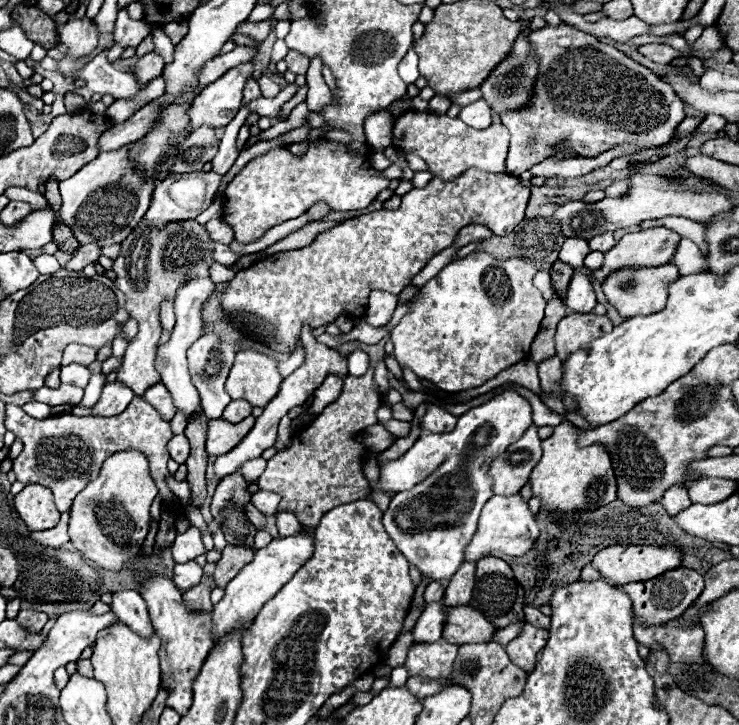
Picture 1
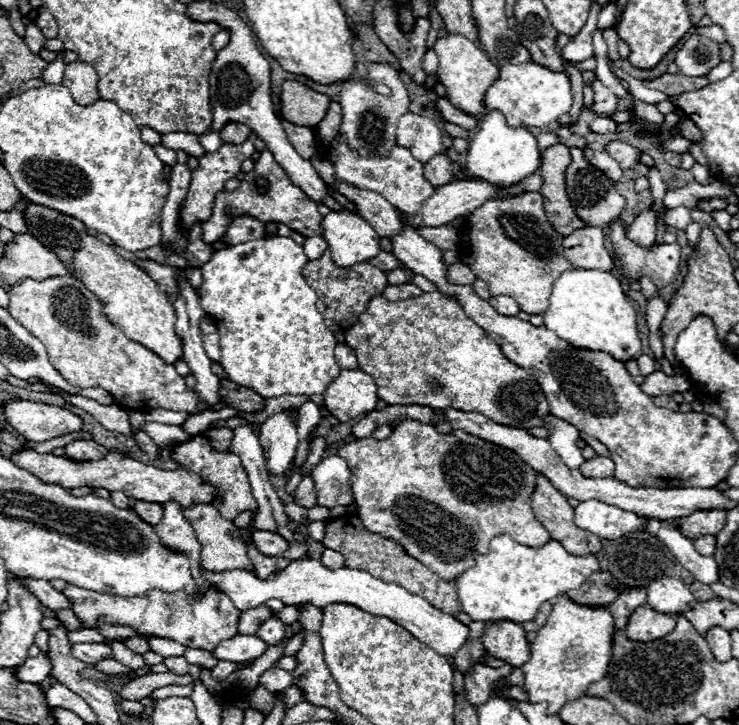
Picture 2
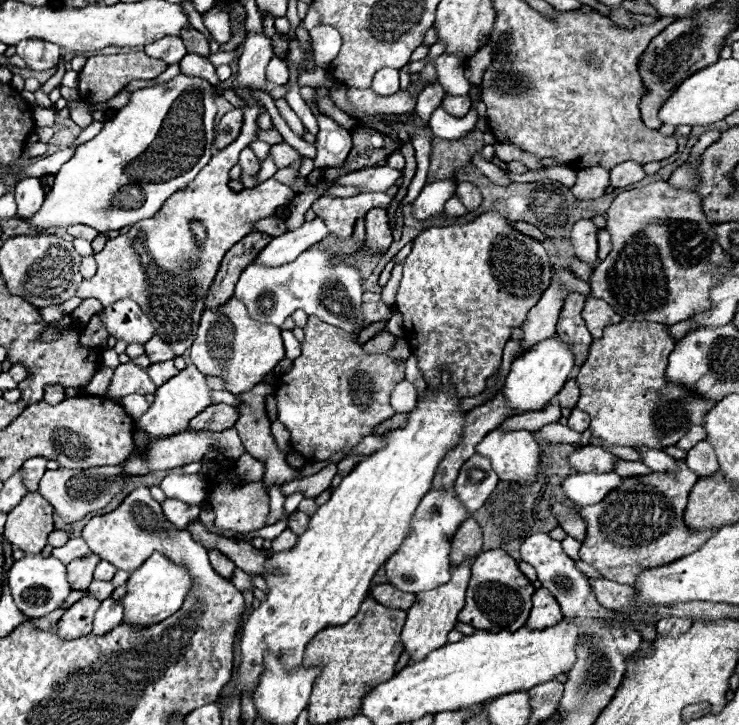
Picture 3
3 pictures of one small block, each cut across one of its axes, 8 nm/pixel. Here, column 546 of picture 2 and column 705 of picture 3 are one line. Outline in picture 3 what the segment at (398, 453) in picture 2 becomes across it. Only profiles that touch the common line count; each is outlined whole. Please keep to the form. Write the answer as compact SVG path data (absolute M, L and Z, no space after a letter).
M678 460L678 474L652 472L648 476L624 478L622 486L612 490L602 502L580 510L586 520L588 534L580 546L580 558L592 564L604 578L620 584L636 584L636 572L668 564L688 552L696 552L716 530L692 534L684 526L684 508L688 492L698 482L698 476Z

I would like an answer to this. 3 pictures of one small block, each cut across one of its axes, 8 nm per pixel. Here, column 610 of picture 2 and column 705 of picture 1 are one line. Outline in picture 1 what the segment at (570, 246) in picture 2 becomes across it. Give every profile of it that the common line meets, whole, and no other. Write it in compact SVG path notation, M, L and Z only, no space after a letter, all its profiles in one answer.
M682 238L678 244L678 250L674 254L674 264L678 266L682 276L688 276L688 272L700 272L700 270L708 270L708 258L706 254L700 252L700 248L688 240Z

